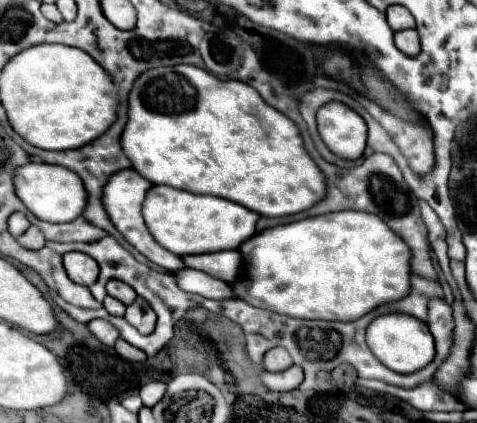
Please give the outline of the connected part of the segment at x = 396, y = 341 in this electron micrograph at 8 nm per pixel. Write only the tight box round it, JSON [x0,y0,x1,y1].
[366,315,436,373]

